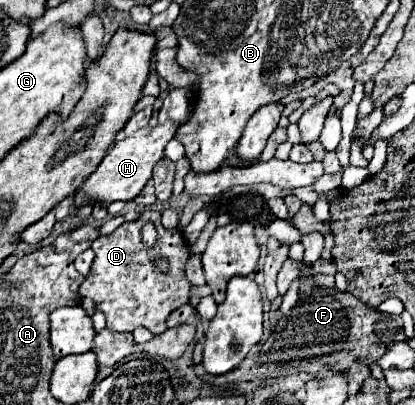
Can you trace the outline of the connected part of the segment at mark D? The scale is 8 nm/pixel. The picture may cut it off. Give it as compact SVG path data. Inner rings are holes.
M146 210L142 218L136 222L124 222L108 236L100 236L92 242L92 250L96 252L90 274L80 286L82 298L92 298L96 308L106 314L106 322L110 330L116 332L134 332L138 326L150 330L152 334L162 334L166 330L166 318L172 310L190 300L190 282L184 276L184 266L190 256L190 248L180 230L166 230L160 224L160 212ZM152 222L156 226L156 242L148 248L142 242L142 228ZM162 256L170 262L168 272L160 272L154 266L154 258Z

